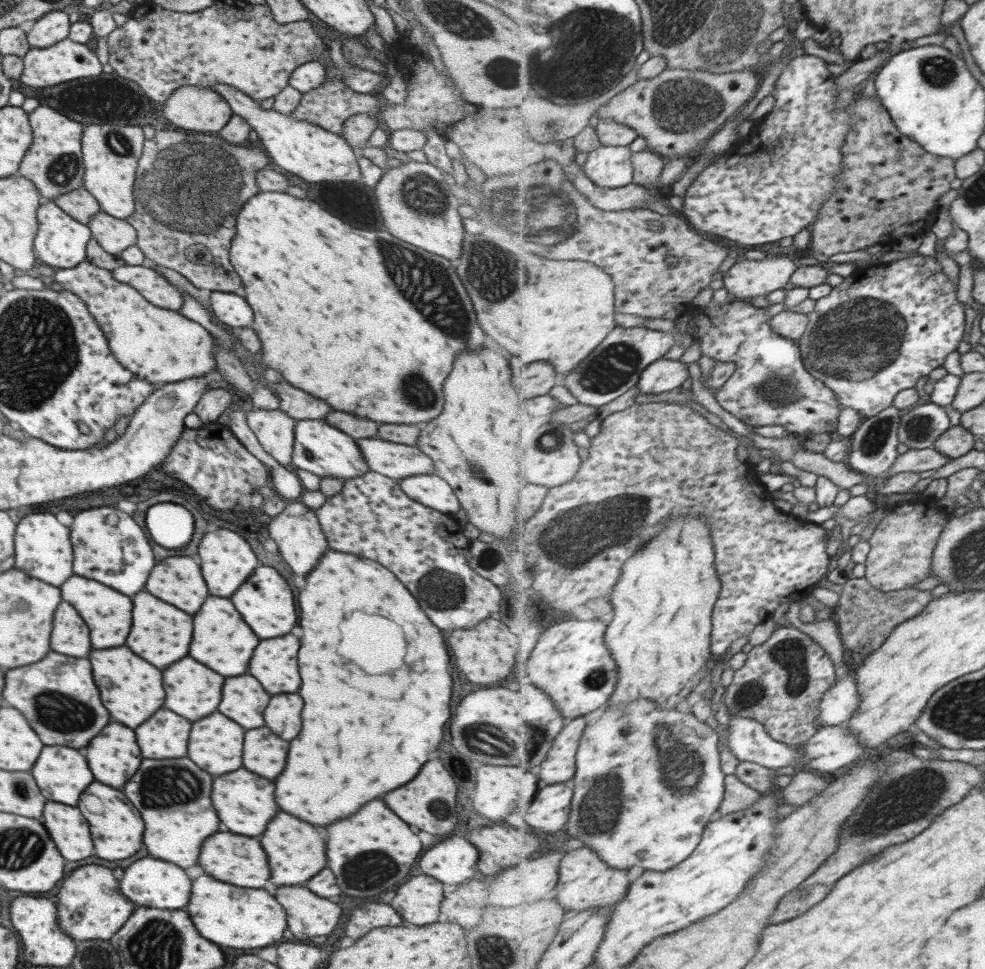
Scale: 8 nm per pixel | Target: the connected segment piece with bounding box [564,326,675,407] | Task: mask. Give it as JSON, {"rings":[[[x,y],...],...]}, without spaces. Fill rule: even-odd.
{"rings":[[[617,326],[609,336],[575,370],[567,374],[565,386],[577,402],[592,407],[609,404],[633,386],[638,386],[641,373],[653,362],[663,358],[675,346],[674,332],[663,332],[658,328]]]}

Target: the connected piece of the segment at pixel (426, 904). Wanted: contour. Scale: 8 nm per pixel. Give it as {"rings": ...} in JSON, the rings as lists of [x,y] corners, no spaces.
{"rings":[[[419,874],[397,888],[389,906],[409,924],[431,924],[439,916],[439,902],[443,900],[441,890],[447,890],[442,882]]]}

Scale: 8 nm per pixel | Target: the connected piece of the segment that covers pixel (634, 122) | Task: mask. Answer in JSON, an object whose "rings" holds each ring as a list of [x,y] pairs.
{"rings":[[[667,68],[658,77],[639,79],[617,93],[599,110],[598,118],[633,127],[639,136],[647,139],[649,150],[664,156],[666,160],[688,157],[697,150],[702,153],[715,132],[752,100],[760,83],[754,68],[725,74]]]}

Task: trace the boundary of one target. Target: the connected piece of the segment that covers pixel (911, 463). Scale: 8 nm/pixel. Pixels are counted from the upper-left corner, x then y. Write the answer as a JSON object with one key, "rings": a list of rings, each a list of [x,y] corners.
{"rings":[[[934,446],[921,449],[908,449],[897,458],[891,468],[891,475],[903,472],[921,473],[928,470],[937,471],[949,464],[949,456],[943,456]]]}

